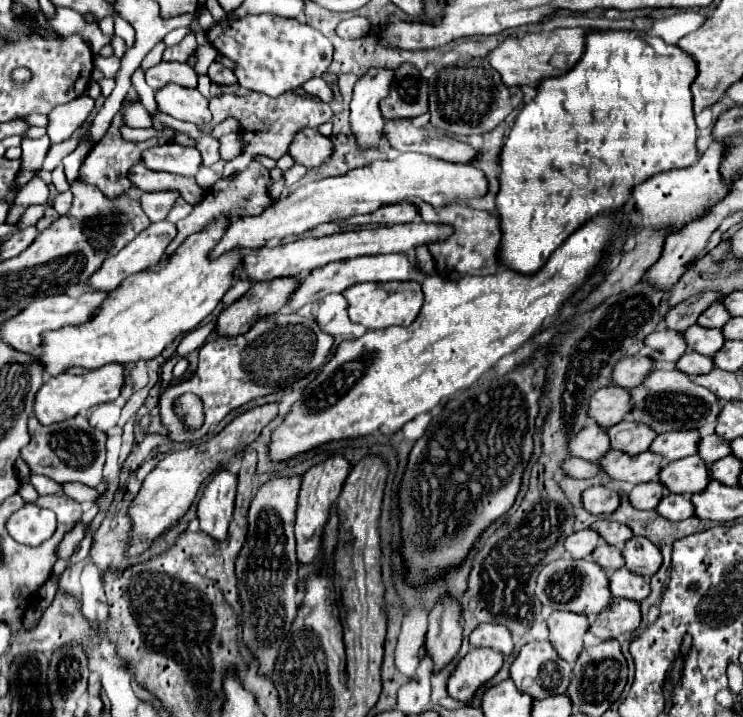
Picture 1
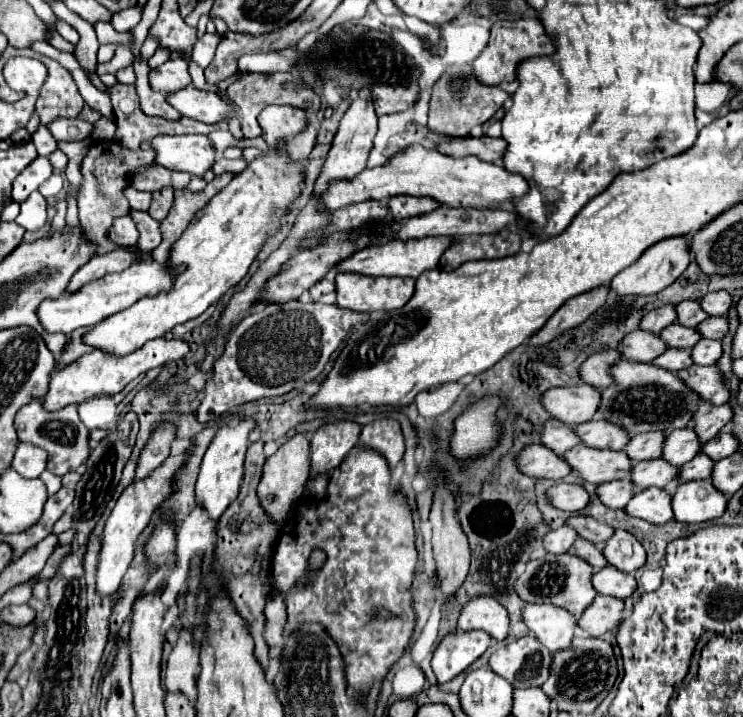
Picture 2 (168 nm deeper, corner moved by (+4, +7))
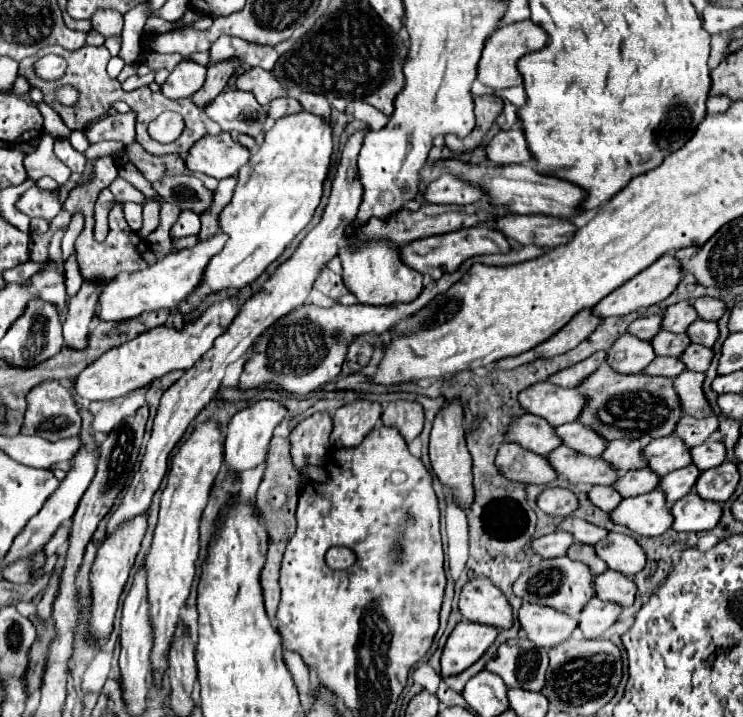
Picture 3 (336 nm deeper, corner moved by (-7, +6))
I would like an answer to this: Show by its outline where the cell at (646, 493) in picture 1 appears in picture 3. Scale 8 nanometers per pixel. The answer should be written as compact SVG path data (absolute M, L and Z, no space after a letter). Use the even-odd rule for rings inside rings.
M593 486L589 490L589 500L605 512L613 512L623 500L623 496L619 496L619 492L613 486Z

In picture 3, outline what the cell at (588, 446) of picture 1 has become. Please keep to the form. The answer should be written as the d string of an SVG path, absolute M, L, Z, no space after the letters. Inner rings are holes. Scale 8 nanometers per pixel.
M525 414L511 424L507 430L507 442L517 442L523 448L543 456L563 446L559 444L559 436L555 436L555 428L547 424L547 420L533 414Z

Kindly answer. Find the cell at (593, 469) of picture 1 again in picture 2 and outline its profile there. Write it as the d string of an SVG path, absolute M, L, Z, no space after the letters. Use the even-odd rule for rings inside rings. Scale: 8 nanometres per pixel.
M526 445L518 457L514 459L520 473L534 477L534 479L554 479L560 481L570 473L568 463L560 459L554 451L548 451L544 445Z

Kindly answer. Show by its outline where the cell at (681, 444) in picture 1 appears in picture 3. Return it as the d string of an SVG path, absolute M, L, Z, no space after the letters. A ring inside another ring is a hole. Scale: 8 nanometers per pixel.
M611 440L601 458L615 466L619 472L647 466L647 460L643 460L643 446L639 444L639 440Z

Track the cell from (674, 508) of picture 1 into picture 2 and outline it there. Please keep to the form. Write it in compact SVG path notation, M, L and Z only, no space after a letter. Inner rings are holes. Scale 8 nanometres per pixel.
M648 487L648 489L638 491L628 501L624 511L630 517L644 519L652 525L664 525L666 521L670 521L674 517L672 515L672 497L668 491L664 491L660 487Z

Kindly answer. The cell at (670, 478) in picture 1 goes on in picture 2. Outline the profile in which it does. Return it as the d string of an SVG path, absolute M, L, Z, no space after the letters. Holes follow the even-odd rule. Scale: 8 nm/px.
M662 459L652 461L640 461L632 465L630 481L634 483L636 491L642 491L646 487L664 487L666 483L676 479L676 467L670 463L664 463Z

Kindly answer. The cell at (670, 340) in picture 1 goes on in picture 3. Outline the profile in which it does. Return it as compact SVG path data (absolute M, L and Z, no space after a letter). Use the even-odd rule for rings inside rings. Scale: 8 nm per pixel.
M623 334L607 352L607 364L621 374L643 372L655 358L657 356L655 350L651 350L651 342L639 340L631 334Z

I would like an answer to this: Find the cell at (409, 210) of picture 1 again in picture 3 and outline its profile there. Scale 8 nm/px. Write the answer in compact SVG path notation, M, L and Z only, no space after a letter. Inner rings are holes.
M449 172L441 174L441 178L431 182L423 192L423 198L429 204L475 204L477 200L485 200L483 196L485 194L479 188L461 182Z

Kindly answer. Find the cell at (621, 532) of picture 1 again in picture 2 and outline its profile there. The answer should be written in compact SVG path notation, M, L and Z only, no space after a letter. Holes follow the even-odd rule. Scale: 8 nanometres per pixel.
M570 515L566 519L566 525L576 529L578 537L582 537L594 545L604 545L612 537L612 531L614 531L606 523L596 521L592 517L586 517L586 515Z

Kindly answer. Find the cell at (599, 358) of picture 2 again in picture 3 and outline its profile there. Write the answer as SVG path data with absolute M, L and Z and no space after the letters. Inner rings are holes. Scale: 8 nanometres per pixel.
M603 350L595 352L593 356L589 356L587 360L567 368L567 370L561 370L553 376L549 376L549 382L557 384L557 386L563 386L563 388L579 388L579 384L583 384L583 380L587 376L591 376L591 372L595 372L603 362L605 362L605 354Z

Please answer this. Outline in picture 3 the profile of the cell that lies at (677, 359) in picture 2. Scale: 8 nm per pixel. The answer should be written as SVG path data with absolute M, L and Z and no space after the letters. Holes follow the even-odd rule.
M655 358L653 362L651 362L651 366L645 370L645 374L651 374L651 376L667 376L667 378L675 378L675 376L679 376L681 372L683 372L685 368L683 368L683 360L679 360L679 358Z

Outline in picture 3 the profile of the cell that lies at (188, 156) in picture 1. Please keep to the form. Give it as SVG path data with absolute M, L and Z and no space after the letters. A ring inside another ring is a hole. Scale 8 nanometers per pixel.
M221 132L217 136L203 136L197 140L187 158L185 164L191 172L203 172L211 178L223 180L229 176L235 176L243 164L249 160L249 150L241 144L233 142L229 132Z

